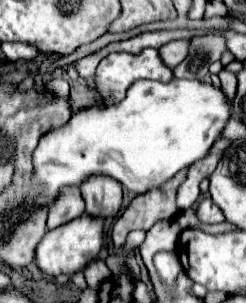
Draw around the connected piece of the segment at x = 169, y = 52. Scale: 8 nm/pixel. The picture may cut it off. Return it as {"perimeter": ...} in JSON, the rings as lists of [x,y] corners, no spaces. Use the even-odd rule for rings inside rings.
{"perimeter":[[[174,40],[174,42],[164,44],[160,48],[164,64],[168,68],[176,68],[188,56],[188,48],[190,48],[190,40]]]}

